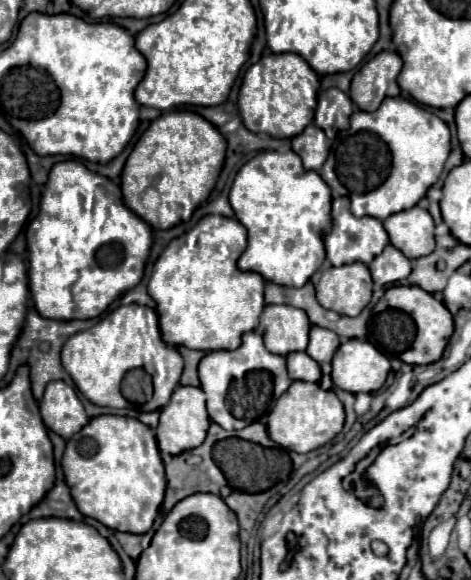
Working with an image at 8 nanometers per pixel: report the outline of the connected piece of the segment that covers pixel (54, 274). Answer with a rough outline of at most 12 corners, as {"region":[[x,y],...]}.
{"region":[[57,162],[27,228],[43,318],[97,318],[139,284],[151,226]]}

